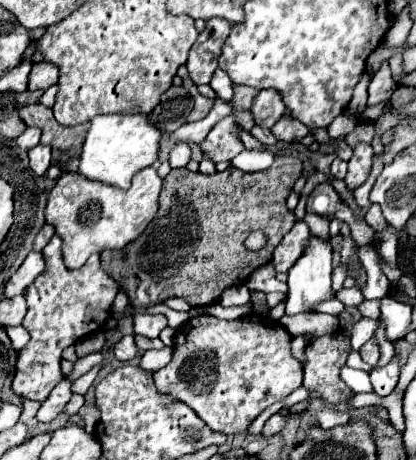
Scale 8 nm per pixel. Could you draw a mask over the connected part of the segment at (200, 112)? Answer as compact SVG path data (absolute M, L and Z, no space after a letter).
M194 92L194 108L192 108L192 112L190 112L190 118L186 120L186 122L198 122L198 120L202 120L206 114L208 114L208 110L212 108L212 102L214 100L210 100L210 98L204 98L202 94L198 94L198 92Z

